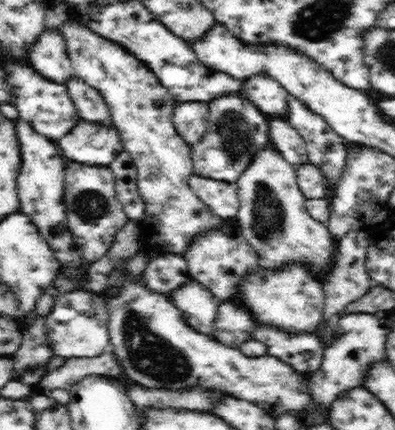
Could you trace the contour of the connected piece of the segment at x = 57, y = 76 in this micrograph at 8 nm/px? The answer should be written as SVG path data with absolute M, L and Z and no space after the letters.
M58 28L43 31L38 41L29 50L27 64L44 79L57 84L66 83L73 74L64 35Z

